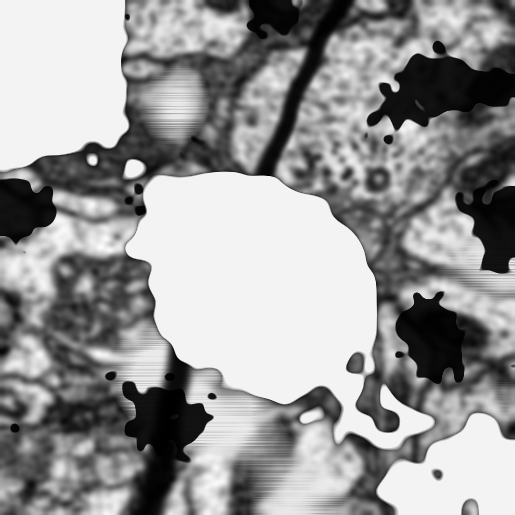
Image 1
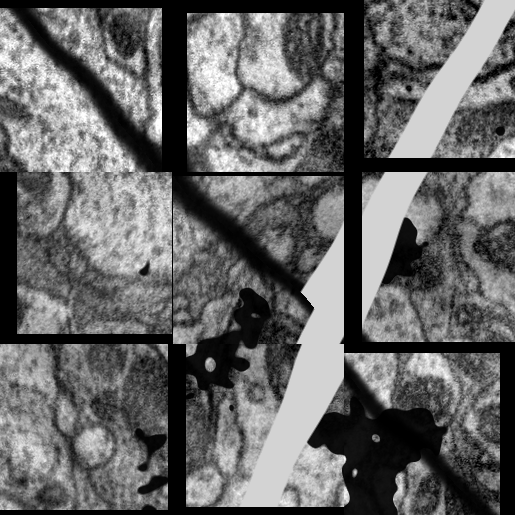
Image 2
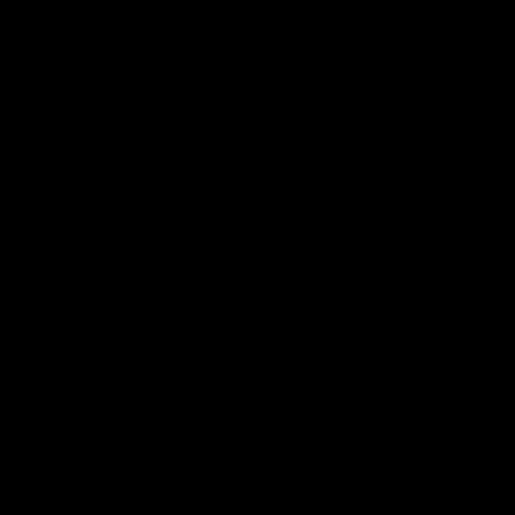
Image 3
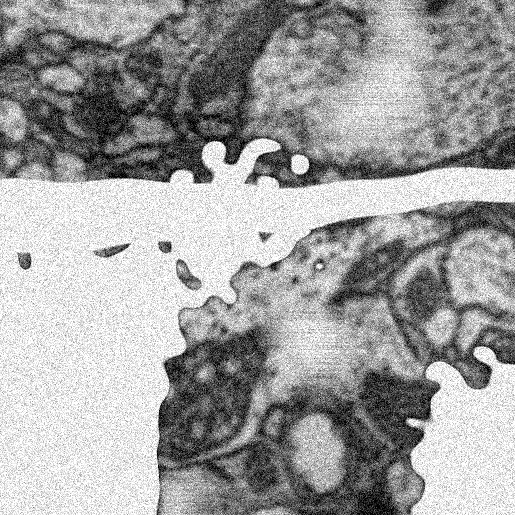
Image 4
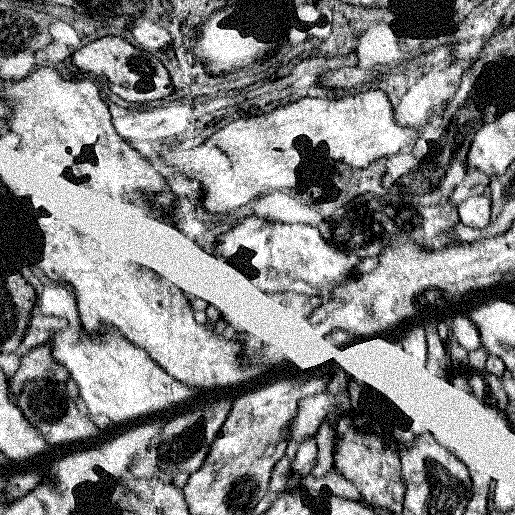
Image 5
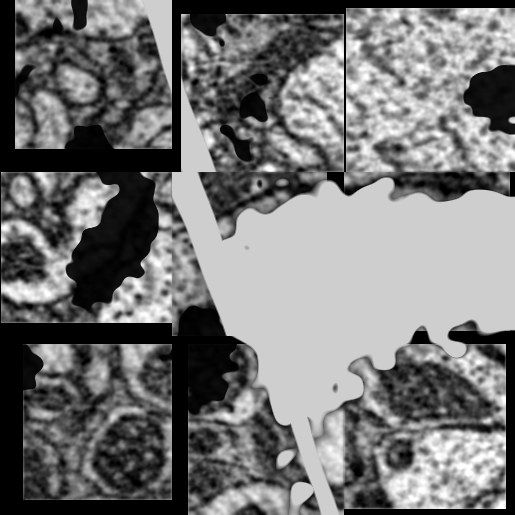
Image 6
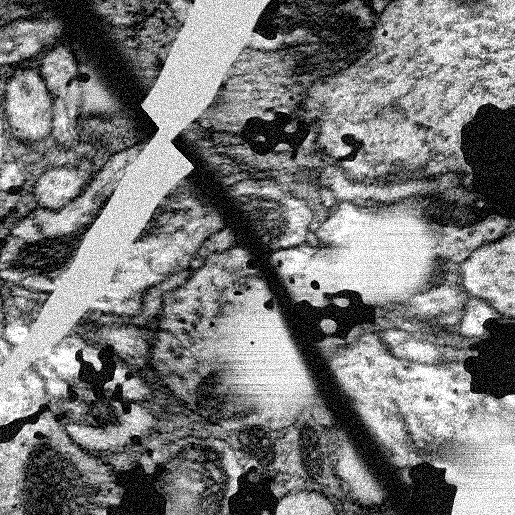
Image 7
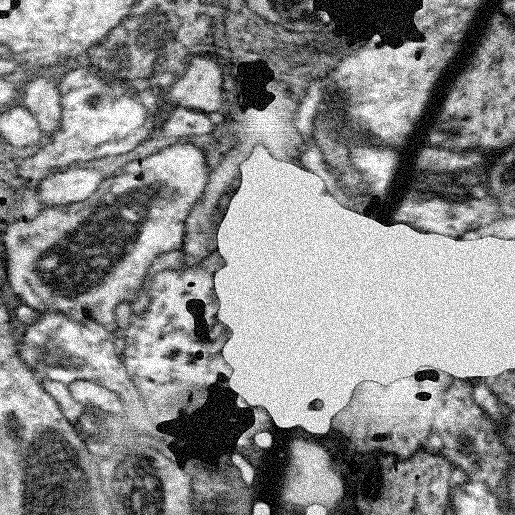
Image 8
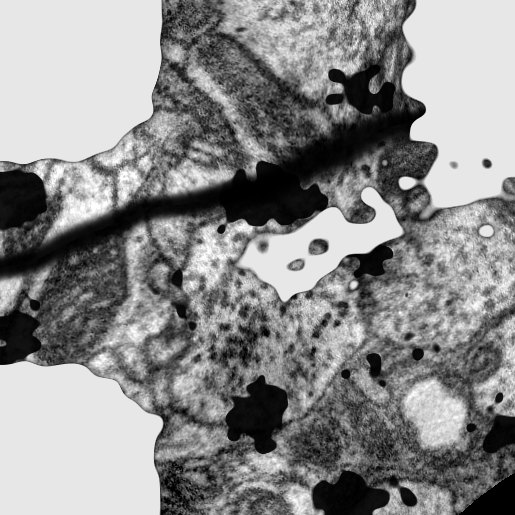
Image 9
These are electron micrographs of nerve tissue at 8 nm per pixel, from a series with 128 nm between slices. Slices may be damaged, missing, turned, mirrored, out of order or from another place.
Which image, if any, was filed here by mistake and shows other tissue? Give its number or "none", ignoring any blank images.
5

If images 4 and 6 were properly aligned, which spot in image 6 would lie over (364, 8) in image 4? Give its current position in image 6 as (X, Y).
(379, 35)

